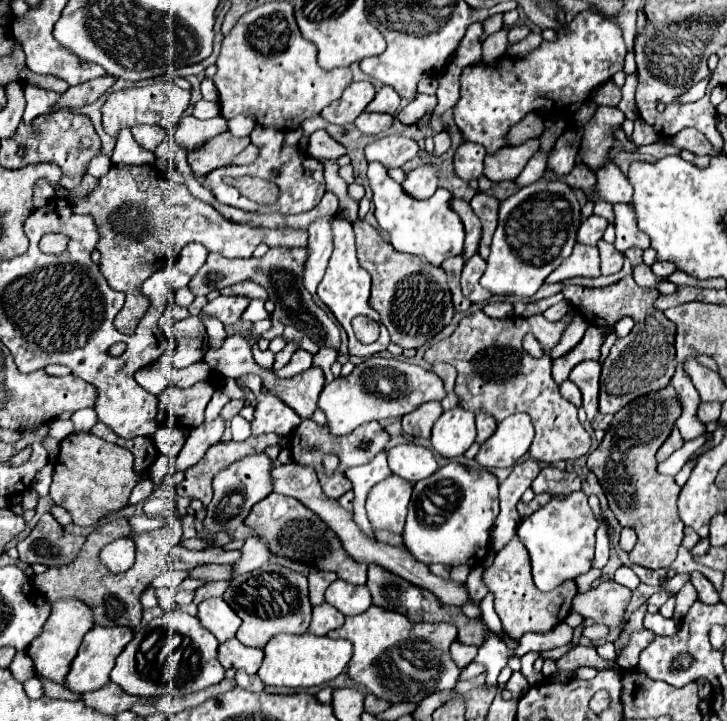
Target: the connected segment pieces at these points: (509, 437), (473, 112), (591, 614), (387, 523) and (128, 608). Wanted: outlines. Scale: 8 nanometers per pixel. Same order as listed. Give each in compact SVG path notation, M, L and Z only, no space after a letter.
M512 414L498 422L498 430L480 446L476 462L482 468L510 468L530 448L534 426L528 414Z
M584 10L576 14L570 24L558 26L556 34L556 40L542 40L538 48L534 48L522 58L500 56L490 64L478 62L464 68L460 76L460 100L454 106L454 122L464 140L482 144L486 148L486 154L494 154L500 148L508 146L508 130L518 124L528 112L540 114L542 120L564 120L566 128L574 128L574 114L590 100L590 94L608 80L612 80L618 70L622 70L626 44L622 40L622 30L618 28L618 24L596 10Z
M602 580L602 584L590 592L578 594L572 602L572 610L584 618L592 618L596 624L620 626L626 606L630 602L630 590L614 580Z
M388 476L368 492L366 512L372 528L386 528L396 534L404 530L412 484L400 476Z
M116 518L112 522L100 524L86 540L78 560L70 566L64 568L48 568L44 574L32 576L30 584L48 600L56 602L58 598L78 598L84 604L88 604L94 612L94 622L98 626L128 626L136 628L140 624L138 618L142 618L142 604L140 604L140 594L150 586L150 580L154 580L160 572L166 570L170 548L180 542L182 536L182 526L176 524L176 520L170 520L166 528L158 528L152 532L142 532L134 534L132 540L136 544L136 562L128 572L122 574L112 574L106 566L100 564L100 548L110 544L112 540L118 540L122 536L132 536L132 528L128 518Z

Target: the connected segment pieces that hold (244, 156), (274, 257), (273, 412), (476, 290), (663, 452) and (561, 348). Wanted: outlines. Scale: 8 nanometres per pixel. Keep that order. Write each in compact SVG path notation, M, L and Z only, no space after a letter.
M249 144L231 163L231 165L246 165L254 162L258 157L258 148Z
M270 248L262 258L226 258L222 254L210 252L204 266L198 270L198 274L190 280L188 288L192 290L194 296L206 296L212 290L222 290L226 286L232 286L236 282L244 282L244 280L254 280L258 282L266 292L268 298L276 304L274 310L274 318L282 320L286 326L300 326L302 320L308 328L300 328L300 332L304 332L312 342L316 342L320 348L328 346L338 350L340 348L340 334L338 334L338 326L336 322L312 302L310 292L304 288L302 284L302 276L304 276L304 264L308 260L308 250L306 248Z
M272 392L258 394L258 406L254 410L254 422L252 422L252 434L266 434L274 432L280 436L292 434L296 426L300 424L300 416L292 412L284 402L278 400Z
M474 254L466 260L462 270L462 292L470 302L486 302L490 298L490 292L480 286L480 278L484 274L484 260Z
M674 428L674 430L672 430L672 436L670 436L670 438L668 438L668 440L666 440L662 446L660 446L660 450L658 450L656 458L658 458L658 460L668 458L668 456L670 456L674 450L678 450L678 448L682 446L682 442L684 442L684 440L680 438L680 432L676 432L676 428Z
M574 312L574 322L568 326L568 332L564 332L564 340L560 340L560 344L550 350L550 358L556 360L556 358L568 354L568 352L582 340L586 326L588 326L588 324L584 322L584 318L582 318L578 312Z

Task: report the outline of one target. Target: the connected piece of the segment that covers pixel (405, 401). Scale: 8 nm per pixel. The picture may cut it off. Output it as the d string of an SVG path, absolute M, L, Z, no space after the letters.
M372 356L364 360L348 378L336 378L334 382L326 384L318 406L324 410L328 418L328 428L332 434L342 436L350 434L354 428L366 422L380 422L386 418L402 418L408 412L416 410L422 402L442 400L446 396L442 380L420 366L400 362L394 358L380 358Z

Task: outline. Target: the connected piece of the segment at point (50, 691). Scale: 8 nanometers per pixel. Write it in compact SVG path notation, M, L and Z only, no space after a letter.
M42 678L42 684L44 684L44 690L46 690L46 696L48 696L48 698L64 698L64 700L76 700L76 698L80 698L76 692L68 690L66 686L52 684L52 682L46 680L46 678Z

